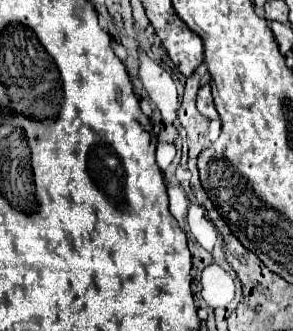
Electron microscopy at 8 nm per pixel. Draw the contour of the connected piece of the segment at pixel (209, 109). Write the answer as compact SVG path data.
M205 84L201 90L199 90L199 94L197 94L197 110L203 114L203 116L207 116L207 118L219 118L219 114L217 114L217 110L215 110L215 102L213 102L213 96L211 96L211 86L209 84Z

